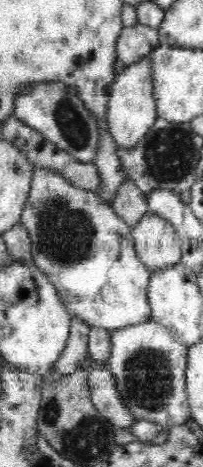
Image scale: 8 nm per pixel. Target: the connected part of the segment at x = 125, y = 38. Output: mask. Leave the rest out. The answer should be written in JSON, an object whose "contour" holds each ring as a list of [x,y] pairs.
{"contour":[[[142,24],[125,27],[117,41],[118,63],[130,65],[150,56],[159,46],[158,30]]]}

